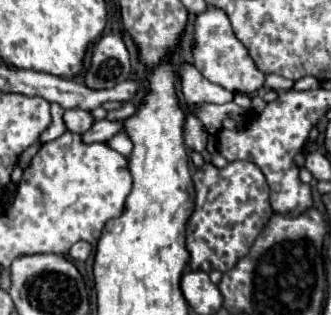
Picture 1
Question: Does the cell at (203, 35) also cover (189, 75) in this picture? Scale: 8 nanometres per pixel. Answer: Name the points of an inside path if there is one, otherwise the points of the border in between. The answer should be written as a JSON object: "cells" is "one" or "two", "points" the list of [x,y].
{"cells":"two","points":[[195,64],[208,81],[228,91],[235,92]]}

